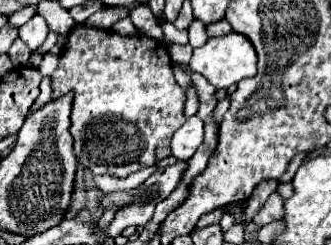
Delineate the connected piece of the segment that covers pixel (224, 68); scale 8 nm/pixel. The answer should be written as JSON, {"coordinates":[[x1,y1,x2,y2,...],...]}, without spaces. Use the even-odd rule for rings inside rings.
{"coordinates":[[231,31,225,37,209,39,203,47,197,47,189,61,189,67,191,67,191,71,201,73,217,89,227,89,229,85,239,83,241,79,253,77,257,73,257,53,255,53,253,45,249,43,249,39]]}

